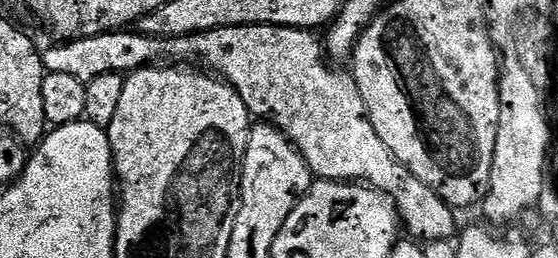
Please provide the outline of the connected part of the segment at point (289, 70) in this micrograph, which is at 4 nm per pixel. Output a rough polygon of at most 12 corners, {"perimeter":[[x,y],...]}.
{"perimeter":[[306,27],[138,29],[56,42],[88,83],[167,61],[210,69],[319,181],[384,191],[408,236],[455,215],[377,137],[350,70]]}

